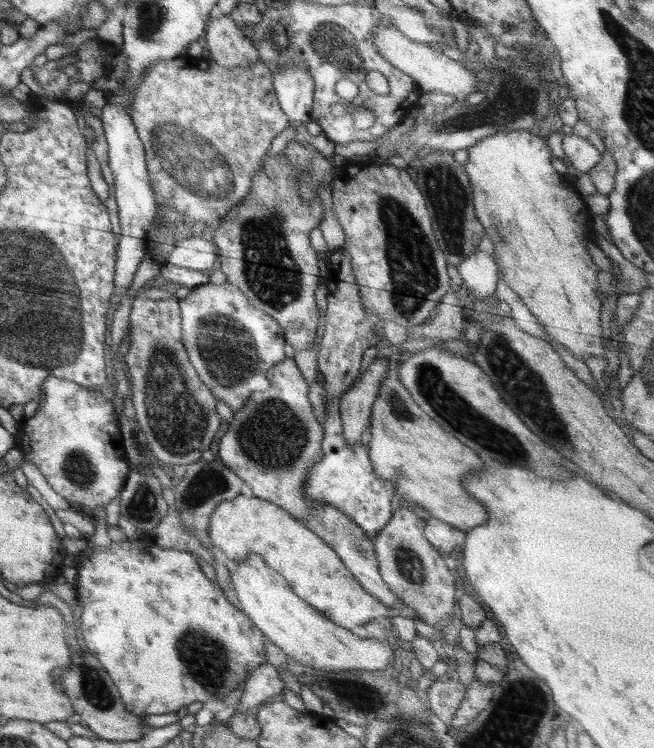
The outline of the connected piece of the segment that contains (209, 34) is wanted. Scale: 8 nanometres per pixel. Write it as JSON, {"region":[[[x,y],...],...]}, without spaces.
{"region":[[[213,13],[205,29],[207,50],[224,68],[254,66],[261,60],[258,50],[227,14]]]}

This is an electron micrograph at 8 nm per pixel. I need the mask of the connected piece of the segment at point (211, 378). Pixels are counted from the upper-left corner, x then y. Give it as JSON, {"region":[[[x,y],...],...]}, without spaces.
{"region":[[[230,282],[224,284],[202,284],[179,295],[181,310],[181,341],[186,349],[188,361],[194,367],[198,379],[208,386],[217,401],[222,401],[233,413],[241,410],[253,393],[268,391],[266,371],[276,363],[284,361],[285,334],[276,320],[258,310]]]}

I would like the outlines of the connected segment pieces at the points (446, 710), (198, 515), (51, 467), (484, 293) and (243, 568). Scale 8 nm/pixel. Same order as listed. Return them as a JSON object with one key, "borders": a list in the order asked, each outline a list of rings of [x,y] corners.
{"borders":[[[[455,676],[438,679],[428,688],[425,700],[431,711],[446,726],[451,726],[452,719],[465,697],[466,688]]],[[[201,458],[199,461],[184,466],[182,479],[173,490],[176,497],[174,508],[178,511],[180,522],[187,536],[197,538],[204,548],[210,548],[208,526],[212,512],[218,504],[239,496],[244,483],[239,476],[220,462],[220,458],[212,461],[205,461]]],[[[50,376],[42,383],[42,396],[34,416],[21,422],[21,433],[25,434],[30,446],[27,458],[38,467],[48,484],[65,499],[80,505],[84,516],[91,516],[98,507],[108,505],[116,499],[125,480],[129,468],[125,458],[124,440],[119,428],[119,419],[115,413],[112,397],[107,390],[84,388],[74,382]]],[[[486,242],[479,243],[477,250],[457,265],[457,270],[464,282],[463,286],[470,292],[471,300],[495,299],[498,268]]],[[[249,554],[244,562],[234,562],[236,569],[231,574],[231,581],[235,588],[241,610],[265,635],[271,643],[274,643],[288,656],[294,658],[304,666],[311,666],[314,670],[384,670],[393,665],[394,655],[389,642],[377,638],[361,639],[351,630],[345,629],[338,623],[326,618],[320,611],[310,606],[303,598],[300,598],[289,585],[289,582],[268,566],[261,556]]]]}

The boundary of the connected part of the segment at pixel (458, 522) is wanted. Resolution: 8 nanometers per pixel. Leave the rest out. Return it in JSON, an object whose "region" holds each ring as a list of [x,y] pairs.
{"region":[[[390,366],[388,378],[380,382],[380,390],[372,406],[370,437],[372,438],[368,442],[367,451],[374,474],[391,482],[395,486],[395,494],[406,500],[410,509],[420,506],[432,518],[446,522],[462,532],[480,526],[480,523],[488,520],[488,511],[484,509],[484,505],[476,498],[470,497],[467,490],[461,486],[461,480],[466,475],[479,473],[486,466],[485,459],[442,430],[414,403],[409,391],[399,381],[397,366]]]}

